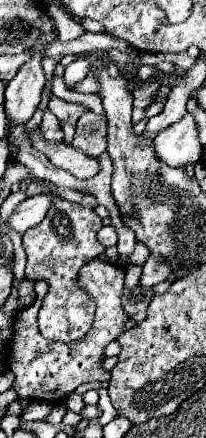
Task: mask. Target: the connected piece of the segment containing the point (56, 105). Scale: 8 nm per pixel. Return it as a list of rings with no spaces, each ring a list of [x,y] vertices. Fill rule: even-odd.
[[[50,94],[50,102],[48,102],[48,110],[62,120],[62,130],[64,130],[64,140],[68,140],[72,144],[74,140],[74,128],[76,128],[76,120],[86,112],[84,106],[80,104],[70,104],[64,102],[60,98],[56,98],[54,94]]]

